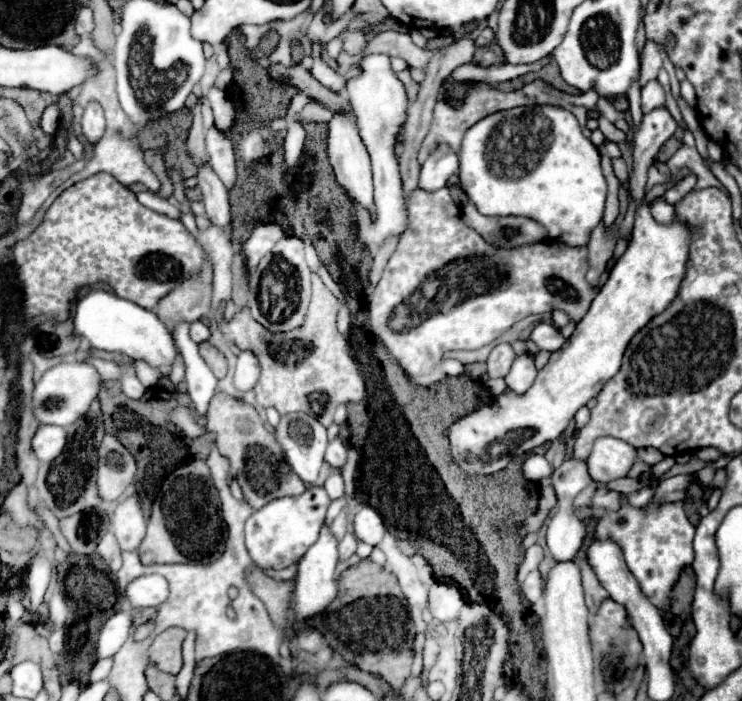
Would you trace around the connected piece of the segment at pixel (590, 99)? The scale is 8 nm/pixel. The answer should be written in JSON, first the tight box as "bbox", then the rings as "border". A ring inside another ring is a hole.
{"bbox":[561,90,599,108],"border":[[[589,90],[589,92],[583,92],[583,94],[579,94],[579,96],[571,96],[571,94],[561,94],[563,98],[567,98],[569,102],[573,102],[573,104],[581,104],[581,106],[587,106],[587,108],[595,108],[595,102],[597,102],[597,98],[599,98],[599,94],[595,92],[595,90]]]}

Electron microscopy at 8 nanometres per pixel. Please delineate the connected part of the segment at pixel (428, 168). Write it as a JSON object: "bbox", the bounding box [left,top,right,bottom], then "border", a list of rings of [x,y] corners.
{"bbox":[419,144,459,190],"border":[[[437,144],[437,148],[429,154],[425,164],[421,166],[421,176],[419,176],[419,186],[423,190],[437,190],[447,186],[449,176],[459,168],[457,154],[447,146],[447,144]]]}

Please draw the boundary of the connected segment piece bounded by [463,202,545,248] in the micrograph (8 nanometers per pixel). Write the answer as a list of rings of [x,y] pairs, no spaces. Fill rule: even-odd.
[[[471,202],[463,206],[463,222],[469,228],[477,230],[493,246],[515,248],[521,244],[545,240],[545,230],[535,220],[521,216],[505,216],[505,218],[483,216]]]

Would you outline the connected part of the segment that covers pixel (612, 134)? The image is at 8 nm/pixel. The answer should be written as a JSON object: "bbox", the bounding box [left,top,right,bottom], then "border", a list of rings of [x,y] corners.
{"bbox":[599,116,627,142],"border":[[[599,116],[599,130],[605,134],[605,138],[607,140],[611,140],[611,142],[625,142],[627,140],[627,134],[625,132],[621,132],[619,128],[615,128],[609,120],[605,120],[603,116]]]}

